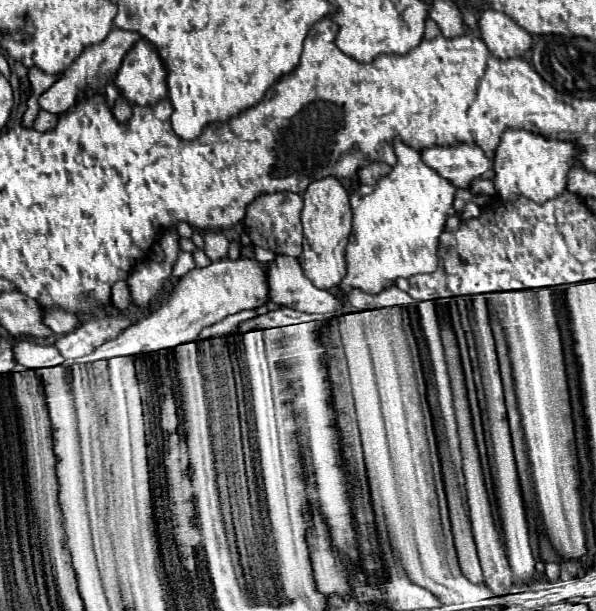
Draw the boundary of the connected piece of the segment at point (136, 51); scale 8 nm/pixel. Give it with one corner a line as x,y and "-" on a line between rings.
140,38
122,60
114,84
128,104
156,104
166,98
166,68
156,50

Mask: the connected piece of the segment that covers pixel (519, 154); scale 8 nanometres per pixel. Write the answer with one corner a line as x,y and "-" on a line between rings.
506,130
494,158
494,186
504,200
526,196
538,204
566,192
566,176
576,164
580,148
566,140
552,140
530,130

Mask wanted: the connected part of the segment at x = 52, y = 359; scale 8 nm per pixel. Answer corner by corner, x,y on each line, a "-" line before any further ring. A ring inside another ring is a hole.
16,340
14,354
16,354
16,362
30,370
58,366
64,362
64,356
58,352
58,348
54,348
52,344
46,344
46,346
34,344
32,340

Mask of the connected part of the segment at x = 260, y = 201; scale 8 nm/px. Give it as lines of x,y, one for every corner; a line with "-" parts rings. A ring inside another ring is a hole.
294,192
262,194
248,206
244,226
246,226
246,232
254,246
272,250
274,254
298,258
302,254
302,240
304,240
300,212
302,212
302,196
300,194
294,194

